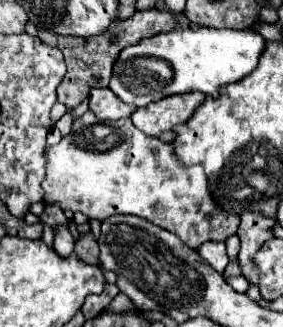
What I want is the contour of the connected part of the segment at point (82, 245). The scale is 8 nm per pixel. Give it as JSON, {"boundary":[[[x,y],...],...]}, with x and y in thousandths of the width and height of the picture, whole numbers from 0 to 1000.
{"boundary":[[[325,709],[283,722],[269,734],[269,783],[304,801],[304,807],[353,807],[353,789],[346,789],[353,765],[346,765],[346,740],[325,728]]]}

